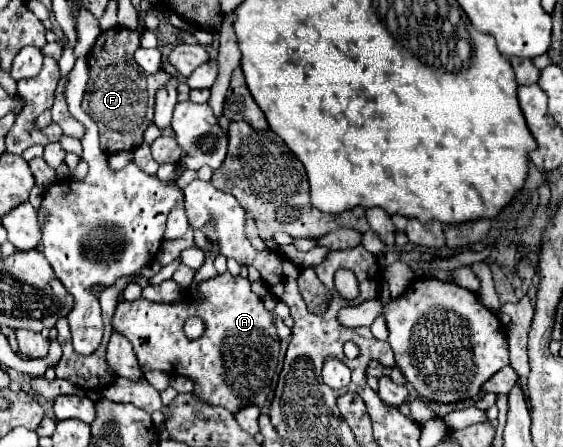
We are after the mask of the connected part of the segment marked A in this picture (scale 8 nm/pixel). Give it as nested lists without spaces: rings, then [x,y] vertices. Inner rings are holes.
[[[229,272],[199,284],[199,296],[185,296],[177,304],[159,304],[145,298],[119,302],[113,316],[113,330],[127,336],[133,344],[139,368],[143,372],[161,370],[171,376],[187,376],[195,382],[193,392],[217,406],[237,412],[241,406],[263,406],[269,394],[271,378],[277,368],[279,336],[273,314],[265,310],[261,298],[251,290],[249,278]],[[189,316],[203,318],[207,330],[201,338],[189,340],[183,334],[183,322]]]

